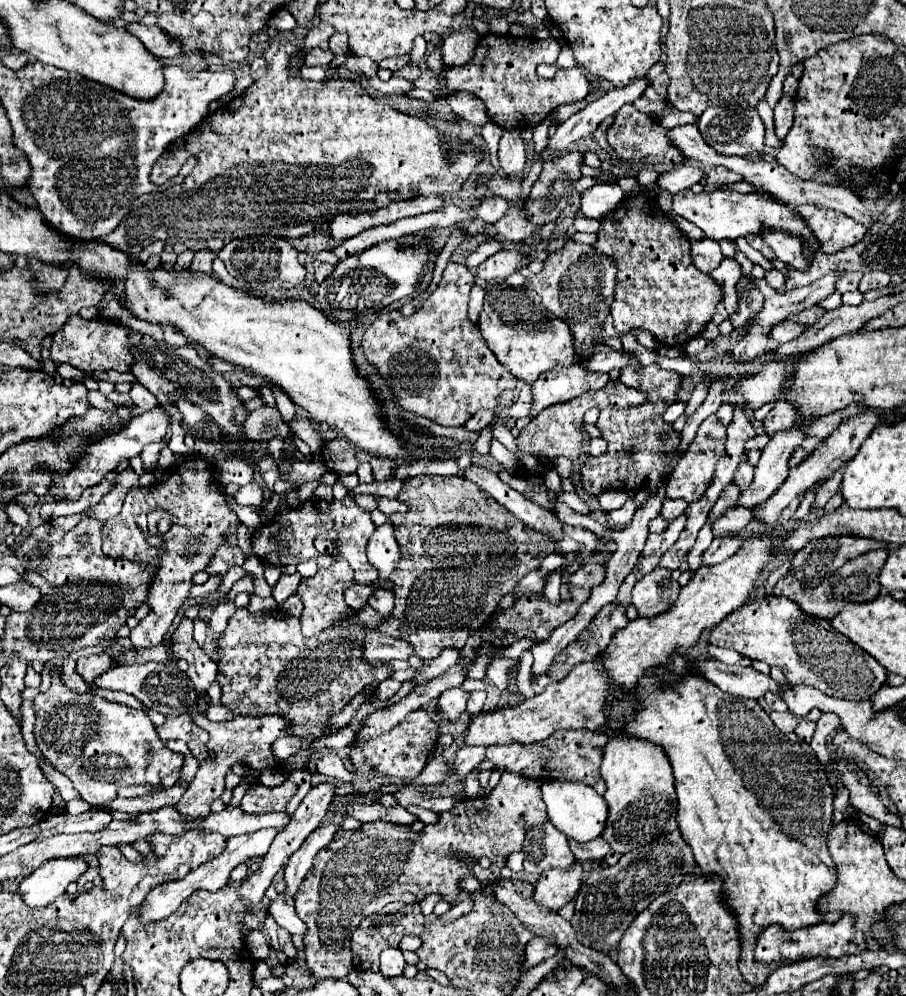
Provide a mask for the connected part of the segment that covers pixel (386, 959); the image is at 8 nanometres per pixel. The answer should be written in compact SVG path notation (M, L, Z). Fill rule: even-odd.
M386 949L384 953L380 953L380 973L384 977L402 975L404 965L406 965L406 961L404 961L400 949Z

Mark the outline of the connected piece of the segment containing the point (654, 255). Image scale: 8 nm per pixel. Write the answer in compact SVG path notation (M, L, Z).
M638 191L626 195L620 207L600 221L600 229L596 237L598 239L596 243L592 243L592 247L600 255L614 259L618 267L616 285L614 285L614 303L610 307L614 329L618 333L630 333L634 329L642 329L652 333L656 341L662 345L684 345L690 339L694 339L712 319L712 315L716 313L716 305L720 301L720 287L710 275L696 269L690 255L688 237L660 209L654 193Z

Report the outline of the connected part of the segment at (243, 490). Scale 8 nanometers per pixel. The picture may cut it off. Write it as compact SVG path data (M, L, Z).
M250 483L246 487L240 487L236 493L234 493L234 499L238 505L260 505L262 503L262 489L258 487L258 483Z

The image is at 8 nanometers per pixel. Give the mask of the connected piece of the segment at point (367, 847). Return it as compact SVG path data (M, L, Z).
M504 771L500 783L488 797L464 799L456 803L452 811L440 813L440 821L434 825L426 825L422 833L414 833L410 827L398 827L394 823L384 823L384 821L364 823L356 831L338 831L336 839L332 839L332 843L320 849L320 853L316 855L314 865L306 873L294 899L296 913L306 923L308 929L304 935L308 969L316 979L326 979L326 977L344 979L346 971L352 969L350 937L364 917L382 911L392 901L416 903L430 893L438 893L448 903L454 903L460 893L458 881L468 875L468 867L464 867L464 863L456 863L456 859L452 859L452 851L464 851L474 859L486 855L492 861L492 865L502 869L506 867L506 857L512 851L522 849L526 827L544 821L546 821L546 805L542 801L540 785L532 779L524 779L522 775L512 775Z

